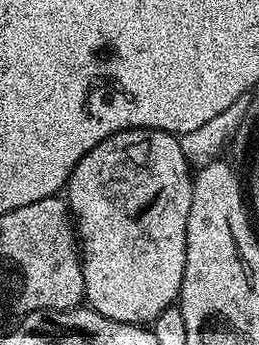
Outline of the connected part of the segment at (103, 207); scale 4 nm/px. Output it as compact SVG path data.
M132 127L99 141L99 145L95 145L95 149L88 151L79 161L79 165L75 165L67 184L67 202L75 220L75 230L79 240L85 286L84 302L92 310L111 321L149 325L155 317L159 317L159 313L163 313L163 309L172 307L178 302L183 285L183 269L187 261L187 217L191 213L192 188L193 175L189 163L183 157L180 138L166 131L156 131L146 127Z

